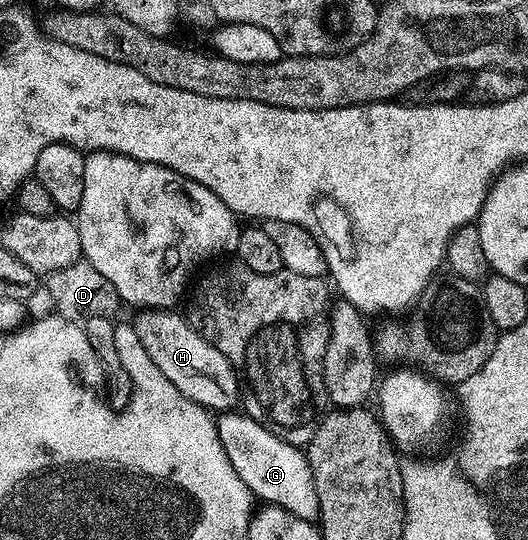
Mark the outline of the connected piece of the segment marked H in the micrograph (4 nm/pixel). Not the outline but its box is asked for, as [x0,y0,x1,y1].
[133,309,241,411]

